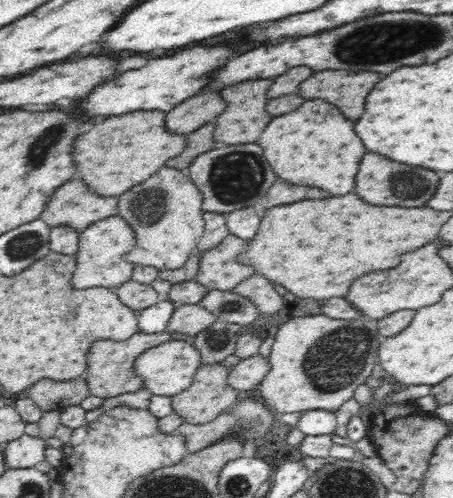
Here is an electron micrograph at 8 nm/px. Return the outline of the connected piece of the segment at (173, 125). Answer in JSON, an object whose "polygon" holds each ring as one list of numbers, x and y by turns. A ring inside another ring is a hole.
{"polygon":[[206,91,196,97,186,99,176,109,172,109,166,117,166,127,170,133,187,135,199,127,213,122,225,109,226,101,220,93]]}

